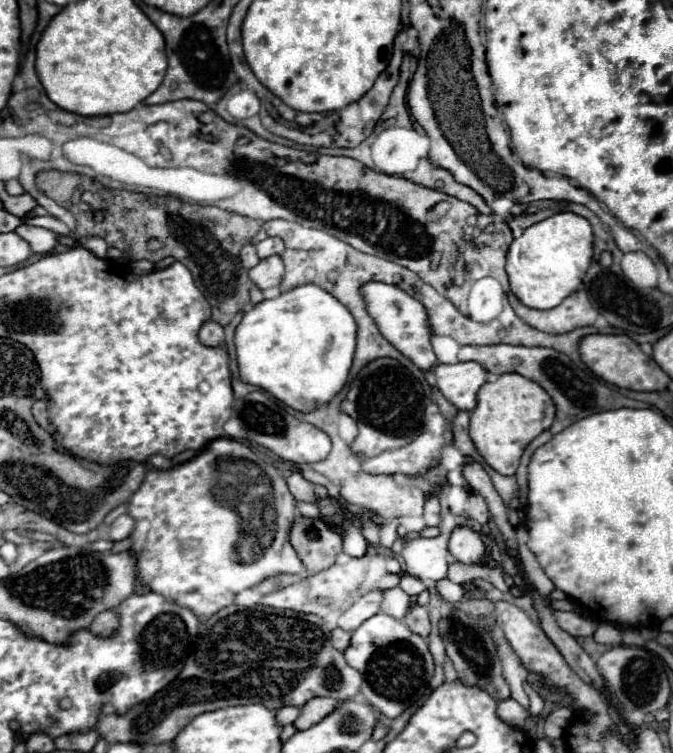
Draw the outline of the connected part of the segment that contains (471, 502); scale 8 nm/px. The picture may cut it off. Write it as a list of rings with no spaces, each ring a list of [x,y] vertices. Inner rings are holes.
[[[469,493],[469,499],[465,503],[465,513],[471,519],[475,519],[477,523],[481,523],[481,525],[485,525],[491,519],[489,509],[487,509],[487,503],[483,501],[483,497],[479,493]]]

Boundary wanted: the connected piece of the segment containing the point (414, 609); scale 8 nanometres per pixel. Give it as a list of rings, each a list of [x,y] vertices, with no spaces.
[[[411,605],[411,607],[407,609],[407,613],[405,613],[405,625],[407,625],[413,633],[417,633],[417,635],[421,635],[421,637],[427,637],[427,635],[429,635],[429,629],[431,629],[427,609],[421,607],[421,605]]]

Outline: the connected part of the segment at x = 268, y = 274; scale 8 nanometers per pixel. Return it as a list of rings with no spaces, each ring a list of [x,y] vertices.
[[[277,255],[267,257],[267,259],[263,259],[259,265],[255,265],[253,269],[249,269],[251,281],[253,281],[261,291],[271,289],[271,287],[279,287],[279,283],[283,281],[283,275],[285,275],[285,267],[283,267],[281,257],[277,257]]]

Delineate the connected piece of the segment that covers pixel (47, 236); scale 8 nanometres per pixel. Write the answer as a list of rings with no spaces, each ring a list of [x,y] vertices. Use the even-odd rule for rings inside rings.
[[[21,223],[15,229],[15,233],[29,243],[29,247],[31,247],[33,253],[45,255],[45,253],[53,251],[53,247],[57,245],[57,235],[53,231],[49,231],[49,229],[43,229],[43,227],[35,227],[35,225],[29,225],[29,223]]]

